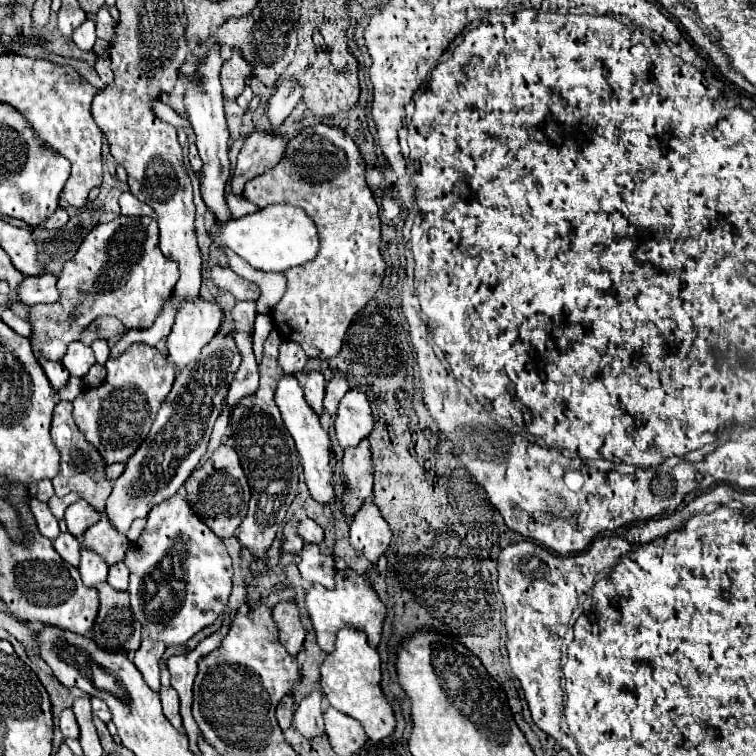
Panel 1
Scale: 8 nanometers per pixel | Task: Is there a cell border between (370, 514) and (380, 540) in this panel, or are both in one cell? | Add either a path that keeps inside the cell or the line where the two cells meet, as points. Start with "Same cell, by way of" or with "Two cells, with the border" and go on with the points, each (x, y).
Same cell, by way of (373, 527)

